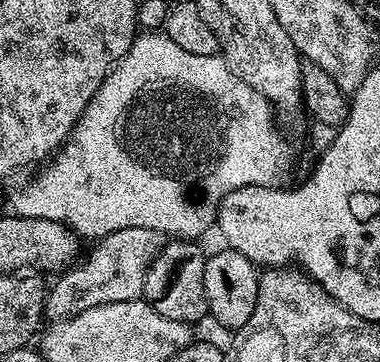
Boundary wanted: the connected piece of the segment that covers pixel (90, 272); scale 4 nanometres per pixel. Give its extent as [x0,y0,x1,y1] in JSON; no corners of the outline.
[44,227,167,319]

